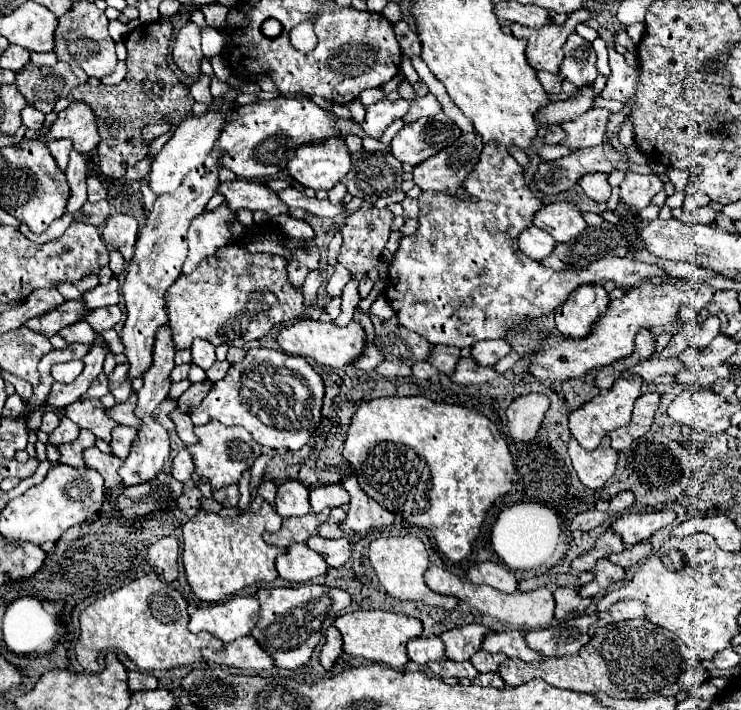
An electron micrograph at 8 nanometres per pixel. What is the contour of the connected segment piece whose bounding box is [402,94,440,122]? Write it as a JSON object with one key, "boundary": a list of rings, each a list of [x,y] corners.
{"boundary":[[[426,94],[424,98],[414,98],[412,100],[412,110],[402,118],[404,122],[414,122],[422,116],[436,116],[440,112],[440,104],[432,94]]]}

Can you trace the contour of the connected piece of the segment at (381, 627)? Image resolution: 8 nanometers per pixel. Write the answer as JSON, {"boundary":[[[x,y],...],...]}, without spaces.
{"boundary":[[[360,610],[342,614],[336,618],[334,626],[340,630],[344,640],[344,652],[350,656],[358,656],[370,662],[386,664],[394,670],[402,670],[408,664],[406,642],[410,638],[422,636],[422,622],[418,618],[410,618],[404,614],[384,612],[384,610]]]}

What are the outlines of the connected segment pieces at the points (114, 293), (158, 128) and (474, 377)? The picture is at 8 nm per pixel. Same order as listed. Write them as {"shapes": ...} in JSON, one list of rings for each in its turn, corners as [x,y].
{"shapes":[[[[112,276],[108,284],[98,284],[94,290],[86,292],[82,296],[82,300],[86,302],[88,308],[100,308],[100,306],[110,306],[110,304],[118,304],[120,302],[120,286],[118,280]]],[[[167,123],[149,125],[142,130],[142,138],[149,145],[156,138],[167,133],[169,130],[170,130],[170,125]]],[[[462,358],[456,366],[456,374],[452,376],[452,380],[464,386],[476,386],[476,384],[494,380],[498,376],[500,372],[496,372],[494,366],[482,366],[482,364],[476,364],[476,360],[472,358]]]]}

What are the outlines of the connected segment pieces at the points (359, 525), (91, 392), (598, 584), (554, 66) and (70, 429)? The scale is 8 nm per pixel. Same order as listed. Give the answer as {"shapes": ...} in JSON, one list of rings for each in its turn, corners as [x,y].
{"shapes":[[[[356,476],[344,480],[342,486],[350,494],[348,516],[342,522],[342,530],[352,530],[364,536],[374,530],[386,530],[394,524],[394,516],[384,510],[378,502],[374,502],[368,494],[364,494],[364,490],[358,486]]],[[[100,374],[88,388],[88,392],[84,394],[84,398],[102,398],[106,396],[110,390],[108,390],[108,378],[104,378],[104,374]]],[[[606,558],[600,560],[594,566],[594,574],[596,574],[596,578],[590,584],[586,584],[586,586],[580,588],[580,592],[578,592],[580,596],[584,596],[584,598],[596,598],[600,592],[610,590],[612,586],[616,586],[618,582],[624,580],[624,568],[612,564]]],[[[572,16],[564,26],[542,26],[542,28],[526,28],[520,24],[512,24],[512,34],[516,38],[526,38],[526,58],[532,68],[546,70],[546,72],[558,72],[560,64],[564,60],[564,44],[568,36],[574,32],[574,28],[580,22]]],[[[62,416],[62,422],[60,426],[50,434],[50,442],[52,444],[64,444],[64,442],[74,442],[80,434],[80,428],[68,418],[68,416]]]]}

